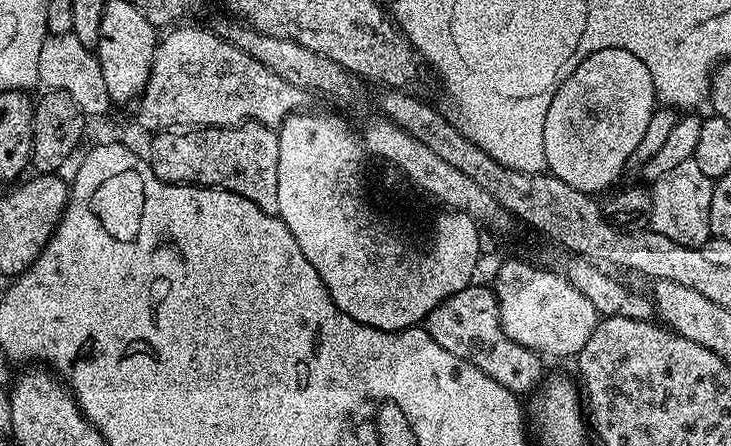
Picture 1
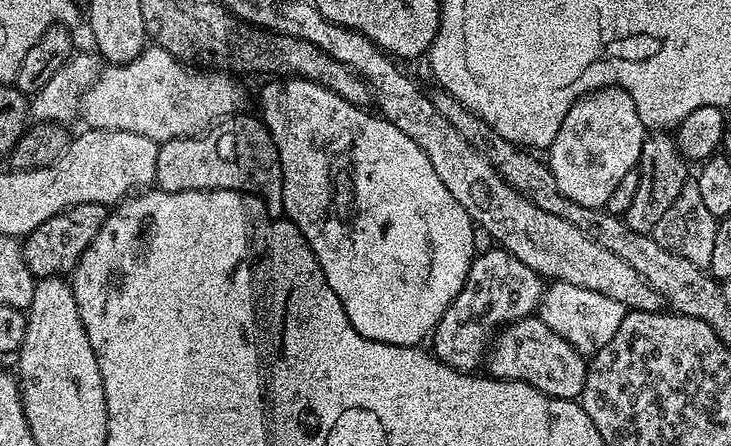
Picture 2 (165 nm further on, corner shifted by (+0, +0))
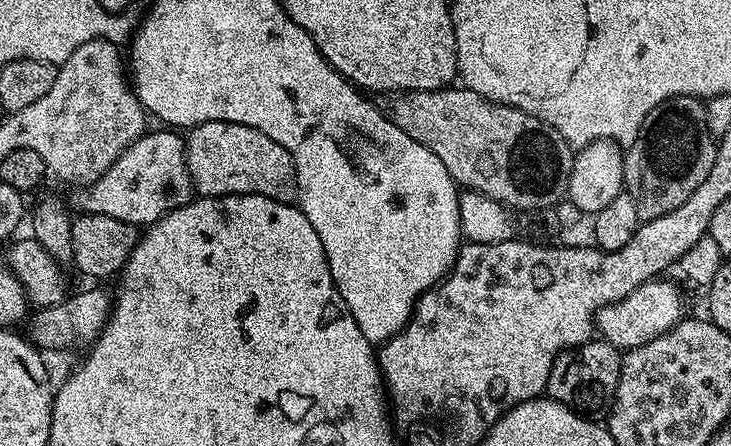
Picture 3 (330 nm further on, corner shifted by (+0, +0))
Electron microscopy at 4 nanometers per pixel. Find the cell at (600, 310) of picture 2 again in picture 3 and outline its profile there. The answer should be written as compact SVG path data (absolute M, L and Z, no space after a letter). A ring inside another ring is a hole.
M668 278L648 280L626 298L601 308L594 320L599 335L611 342L615 348L627 350L658 338L658 334L666 334L666 330L675 326L685 312L679 290L664 279Z

